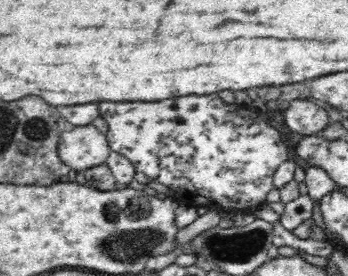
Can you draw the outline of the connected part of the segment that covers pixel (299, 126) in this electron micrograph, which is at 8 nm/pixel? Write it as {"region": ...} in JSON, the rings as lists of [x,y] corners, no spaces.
{"region":[[[292,100],[284,112],[286,126],[301,136],[311,136],[328,124],[328,112],[308,100]]]}

